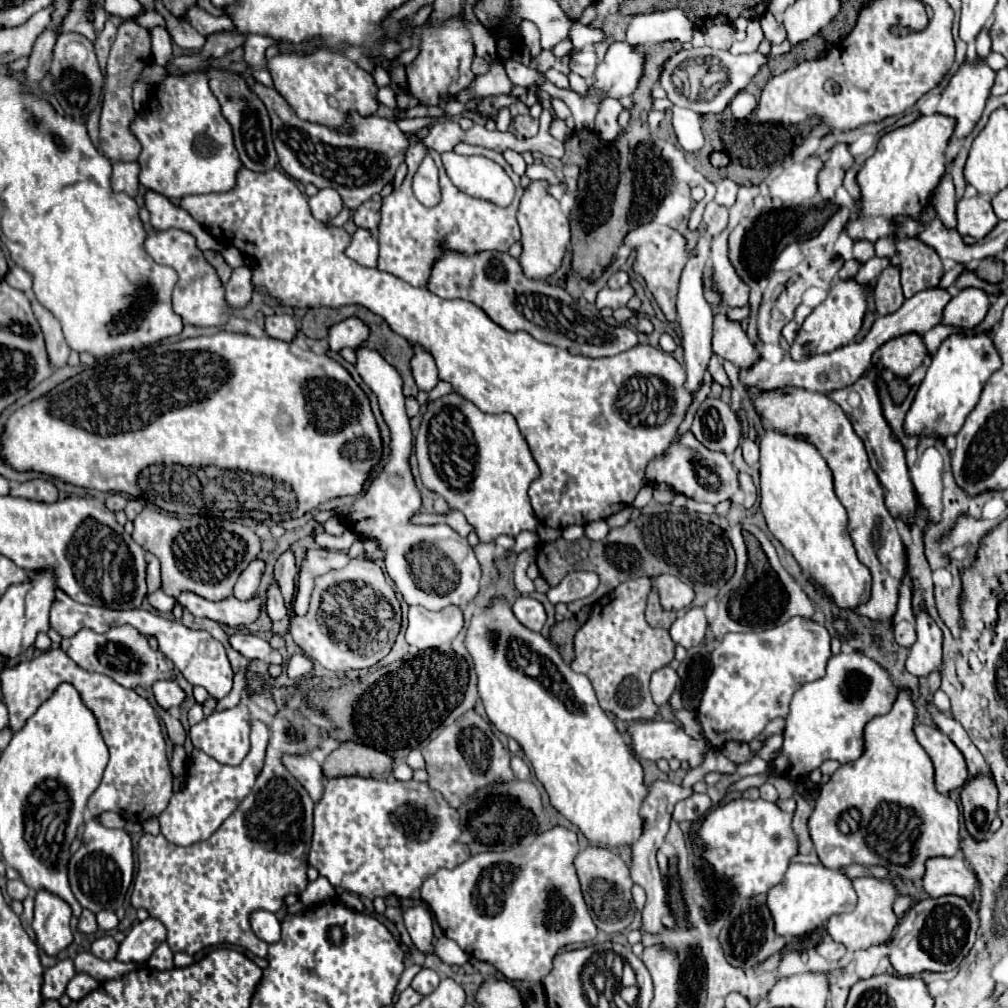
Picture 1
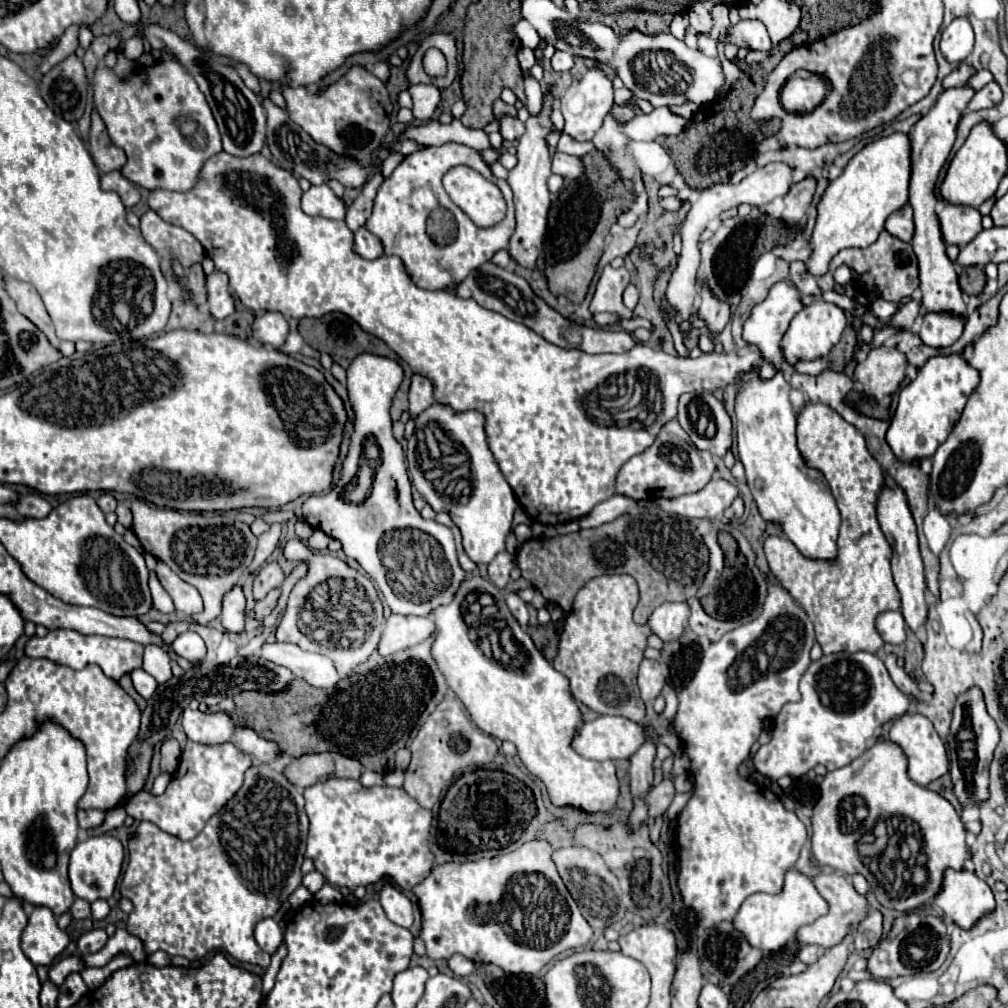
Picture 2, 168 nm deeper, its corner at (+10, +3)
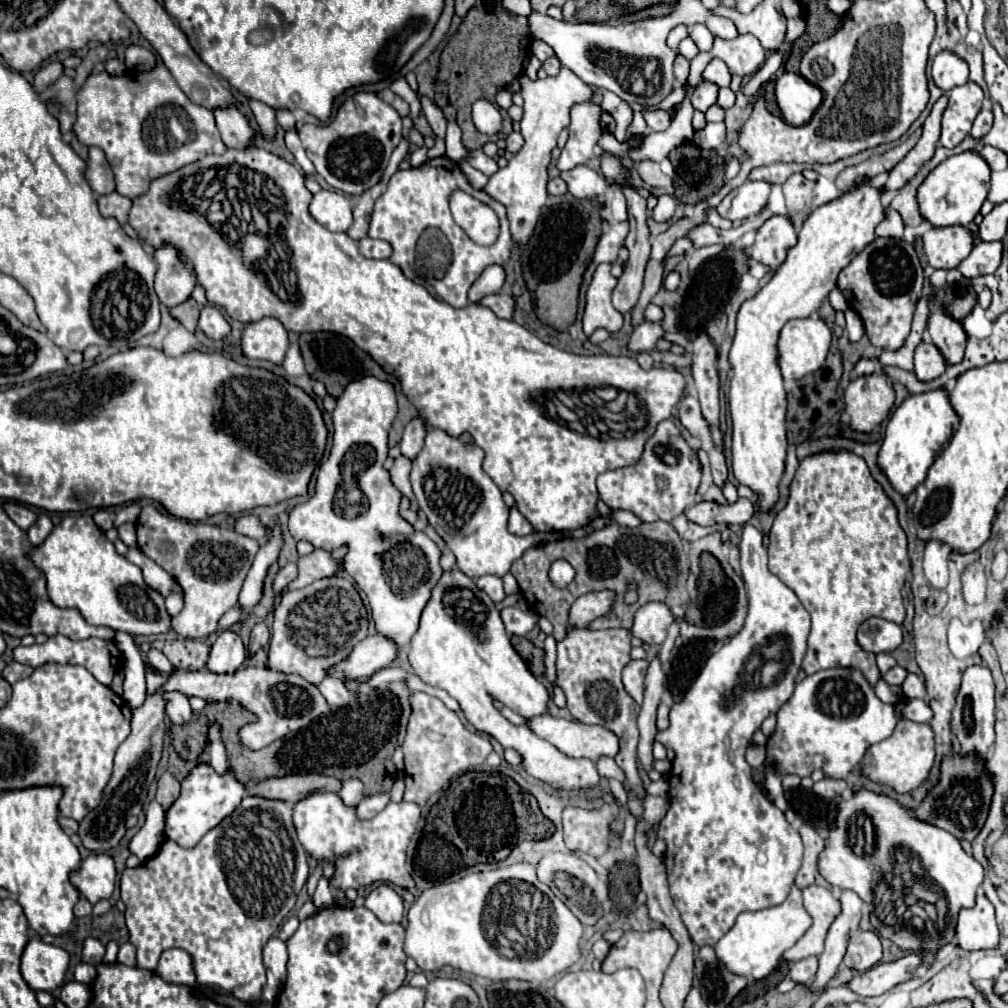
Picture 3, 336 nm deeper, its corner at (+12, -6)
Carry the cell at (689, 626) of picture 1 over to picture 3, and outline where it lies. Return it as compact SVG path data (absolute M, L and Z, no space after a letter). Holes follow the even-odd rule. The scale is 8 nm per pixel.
M647 603L635 613L631 633L643 643L661 645L667 637L667 627L671 623L673 615L665 603Z

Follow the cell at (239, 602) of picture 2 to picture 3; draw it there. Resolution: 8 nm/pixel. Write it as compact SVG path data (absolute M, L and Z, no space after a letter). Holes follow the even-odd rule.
M231 631L219 633L211 647L207 669L211 673L233 675L243 665L243 661L245 661L245 647L241 637Z

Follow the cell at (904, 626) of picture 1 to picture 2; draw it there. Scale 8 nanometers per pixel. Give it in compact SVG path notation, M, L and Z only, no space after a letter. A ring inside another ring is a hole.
M899 610L879 614L877 630L887 644L903 644L905 642L905 622L903 622L903 616Z

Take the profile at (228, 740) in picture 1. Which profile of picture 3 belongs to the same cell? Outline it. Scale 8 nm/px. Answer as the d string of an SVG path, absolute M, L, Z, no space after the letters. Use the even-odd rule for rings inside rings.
M165 691L163 699L165 699L165 713L169 715L169 719L175 725L185 725L191 719L193 711L189 707L187 695L183 695L179 691Z

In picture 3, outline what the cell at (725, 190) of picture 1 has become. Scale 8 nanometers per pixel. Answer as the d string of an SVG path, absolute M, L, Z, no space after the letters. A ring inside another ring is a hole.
M745 181L741 187L733 189L717 207L719 215L735 221L735 219L745 219L751 215L757 215L767 199L769 199L771 185L767 181Z

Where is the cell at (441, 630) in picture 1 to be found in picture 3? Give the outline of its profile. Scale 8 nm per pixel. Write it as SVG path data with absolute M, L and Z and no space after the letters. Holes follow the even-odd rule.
M373 635L365 637L361 643L353 647L353 651L339 661L337 665L325 669L329 677L335 679L365 679L371 677L373 673L389 667L397 655L395 643L389 639L383 639L383 635Z

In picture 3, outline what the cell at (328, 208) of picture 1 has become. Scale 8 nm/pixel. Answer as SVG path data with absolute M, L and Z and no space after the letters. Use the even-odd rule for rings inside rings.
M321 189L315 193L309 211L329 231L347 231L353 223L353 201L337 191Z

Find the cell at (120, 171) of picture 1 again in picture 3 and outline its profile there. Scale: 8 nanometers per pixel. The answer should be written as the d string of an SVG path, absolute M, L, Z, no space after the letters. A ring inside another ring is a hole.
M113 191L111 195L97 197L97 203L99 203L99 211L101 211L103 217L115 217L121 225L127 223L127 215L129 215L129 209L131 209L131 199Z

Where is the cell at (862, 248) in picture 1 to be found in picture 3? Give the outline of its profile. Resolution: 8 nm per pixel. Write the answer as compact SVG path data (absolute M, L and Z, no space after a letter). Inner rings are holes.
M833 289L833 291L829 293L829 303L831 303L831 307L833 307L835 311L843 311L843 313L845 313L845 309L847 309L847 301L843 299L843 293L841 293L839 289Z

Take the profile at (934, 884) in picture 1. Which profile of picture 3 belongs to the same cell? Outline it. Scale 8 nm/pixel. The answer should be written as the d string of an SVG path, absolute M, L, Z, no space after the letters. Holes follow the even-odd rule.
M977 895L973 909L959 913L957 945L965 951L995 949L999 943L999 927L995 921L995 909L985 895Z

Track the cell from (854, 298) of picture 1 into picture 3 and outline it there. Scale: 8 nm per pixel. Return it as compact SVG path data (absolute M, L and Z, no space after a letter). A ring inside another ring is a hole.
M811 315L809 319L793 319L789 321L781 333L779 333L779 341L777 341L777 363L781 369L781 375L785 381L789 379L801 379L807 373L817 371L827 357L831 345L831 331L825 325L825 321L819 315Z

